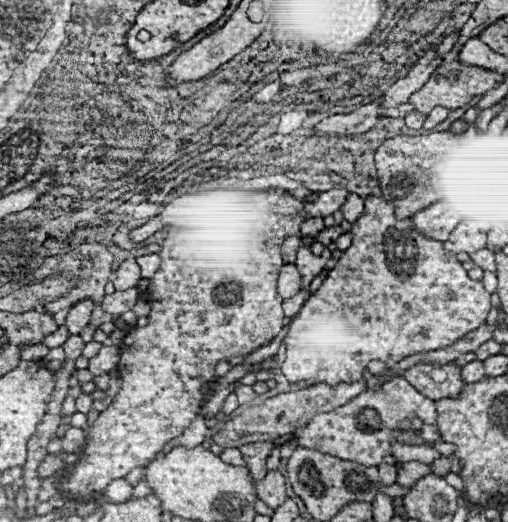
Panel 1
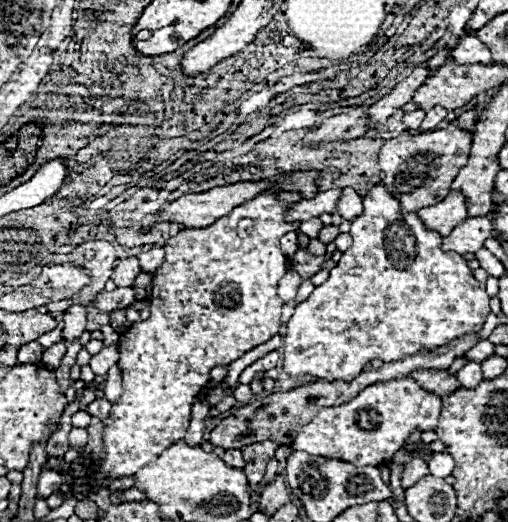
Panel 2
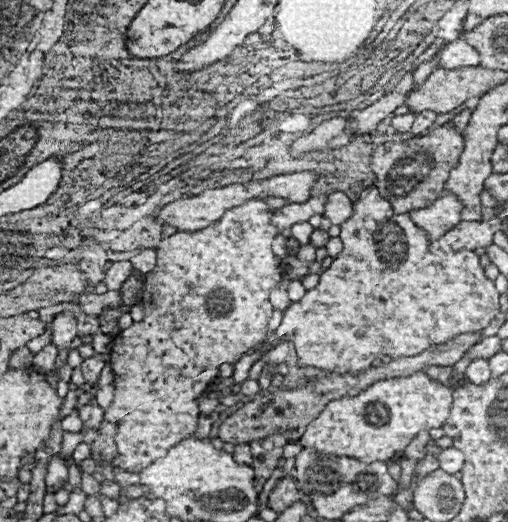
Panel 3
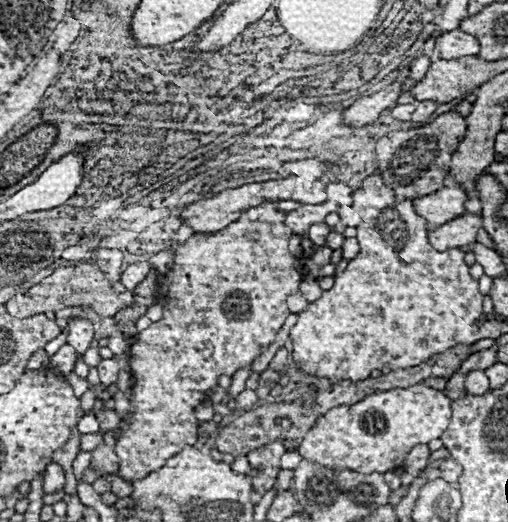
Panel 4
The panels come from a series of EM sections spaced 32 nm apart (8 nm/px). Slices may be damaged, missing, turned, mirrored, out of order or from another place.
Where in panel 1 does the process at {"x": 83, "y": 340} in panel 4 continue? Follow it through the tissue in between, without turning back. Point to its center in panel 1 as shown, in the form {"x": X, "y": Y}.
{"x": 78, "y": 320}

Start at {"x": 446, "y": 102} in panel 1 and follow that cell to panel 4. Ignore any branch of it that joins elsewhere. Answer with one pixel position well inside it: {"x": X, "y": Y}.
{"x": 446, "y": 79}

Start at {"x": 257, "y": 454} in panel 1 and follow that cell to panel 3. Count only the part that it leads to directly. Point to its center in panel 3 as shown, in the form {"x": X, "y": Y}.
{"x": 266, "y": 453}

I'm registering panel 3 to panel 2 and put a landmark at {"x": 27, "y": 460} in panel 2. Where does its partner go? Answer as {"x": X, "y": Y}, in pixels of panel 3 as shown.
{"x": 18, "y": 464}

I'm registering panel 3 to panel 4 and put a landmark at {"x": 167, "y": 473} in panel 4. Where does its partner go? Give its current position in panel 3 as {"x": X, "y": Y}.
{"x": 168, "y": 463}

